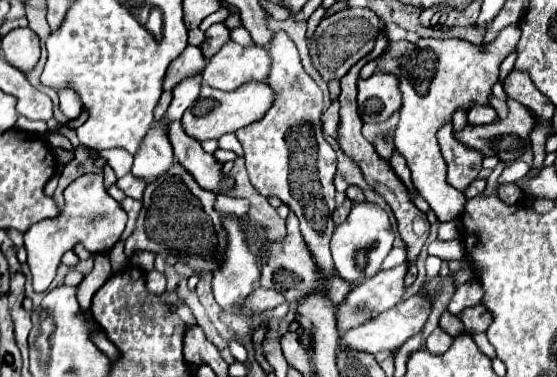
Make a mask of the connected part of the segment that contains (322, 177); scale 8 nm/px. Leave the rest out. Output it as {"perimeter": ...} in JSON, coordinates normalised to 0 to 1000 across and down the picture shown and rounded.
{"perimeter":[[[492,82],[492,114],[478,125],[488,178],[481,199],[485,231],[496,241],[488,289],[467,316],[434,337],[424,363],[438,390],[442,448],[452,491],[474,517],[503,523],[539,581],[539,613],[564,671],[564,687],[582,729],[592,724],[592,623],[600,613],[600,459],[603,459],[603,401],[589,385],[578,358],[578,241],[546,194],[535,130],[510,82]]]}

